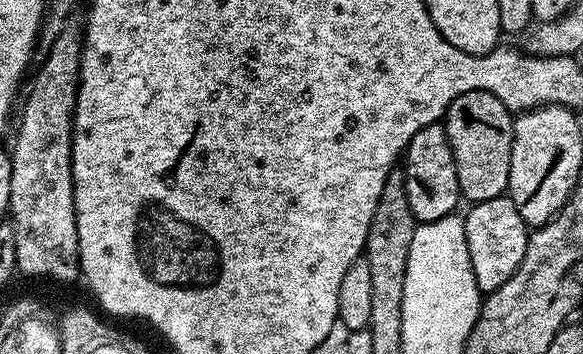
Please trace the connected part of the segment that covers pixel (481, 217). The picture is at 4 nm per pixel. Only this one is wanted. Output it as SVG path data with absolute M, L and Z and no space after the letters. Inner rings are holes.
M507 195L477 201L469 209L472 210L465 212L463 219L470 263L481 294L487 295L498 291L498 287L502 287L502 283L506 283L506 279L510 279L510 275L518 271L522 255L526 255L530 229L524 224L518 208Z

